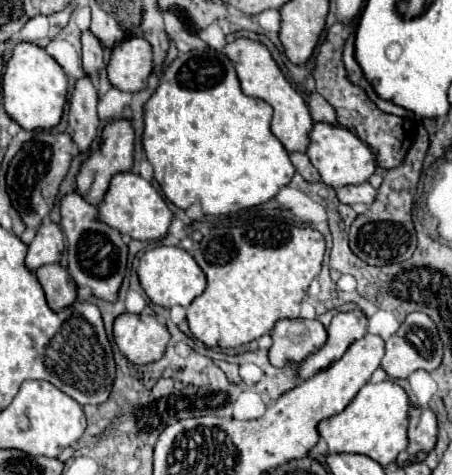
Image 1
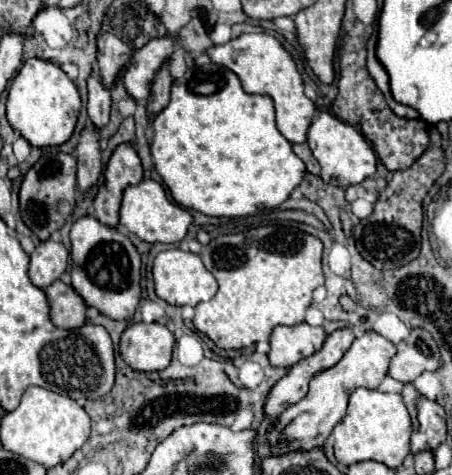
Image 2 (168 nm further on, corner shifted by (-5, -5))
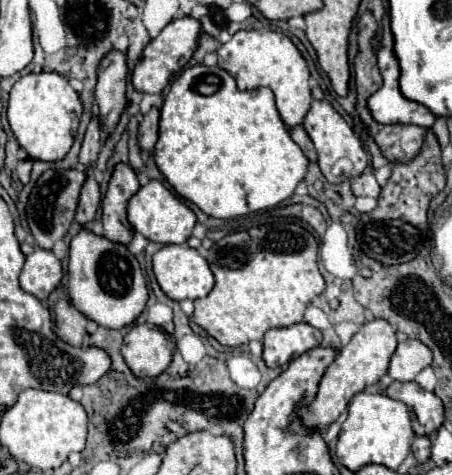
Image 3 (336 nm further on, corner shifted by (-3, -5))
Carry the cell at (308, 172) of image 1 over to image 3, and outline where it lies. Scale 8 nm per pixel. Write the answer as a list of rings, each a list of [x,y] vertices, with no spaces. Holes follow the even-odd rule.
[[[297,126],[291,130],[291,140],[303,150],[303,154],[309,158],[309,162],[317,162],[317,152],[313,148],[313,142],[309,140],[307,132],[303,130],[303,126]]]

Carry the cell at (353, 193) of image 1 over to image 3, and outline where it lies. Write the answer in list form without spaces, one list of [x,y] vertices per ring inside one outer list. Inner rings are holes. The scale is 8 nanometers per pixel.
[[[367,168],[361,176],[357,176],[357,178],[351,180],[351,190],[353,190],[355,196],[371,196],[371,198],[377,198],[381,188],[379,188],[373,172]]]

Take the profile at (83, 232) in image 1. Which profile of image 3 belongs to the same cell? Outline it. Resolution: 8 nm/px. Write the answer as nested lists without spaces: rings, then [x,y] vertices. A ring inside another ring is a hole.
[[[81,230],[71,240],[67,290],[73,306],[105,328],[123,328],[135,322],[149,298],[141,266],[129,248],[89,230]]]

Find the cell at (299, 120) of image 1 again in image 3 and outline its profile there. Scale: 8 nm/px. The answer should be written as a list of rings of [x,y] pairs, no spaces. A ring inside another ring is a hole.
[[[239,30],[227,44],[217,50],[217,56],[219,66],[237,80],[239,90],[255,90],[263,86],[273,90],[277,100],[277,112],[287,128],[303,124],[313,102],[309,90],[309,68],[289,36],[273,30]]]

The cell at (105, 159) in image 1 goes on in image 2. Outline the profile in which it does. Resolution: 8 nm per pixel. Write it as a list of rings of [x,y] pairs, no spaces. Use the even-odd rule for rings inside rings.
[[[121,144],[109,158],[109,164],[103,174],[103,188],[99,188],[93,202],[95,216],[101,224],[107,224],[109,228],[115,228],[119,224],[123,190],[127,186],[139,184],[141,178],[143,168],[135,148],[131,144]]]

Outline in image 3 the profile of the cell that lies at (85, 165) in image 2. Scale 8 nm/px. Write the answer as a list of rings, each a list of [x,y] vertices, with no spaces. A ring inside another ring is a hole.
[[[87,170],[87,178],[83,182],[83,188],[81,188],[81,196],[79,196],[79,206],[77,206],[77,212],[75,212],[75,220],[79,224],[85,224],[89,220],[93,220],[95,212],[97,212],[97,206],[99,206],[99,200],[101,200],[101,192],[99,192],[99,184],[93,176],[93,170]]]

